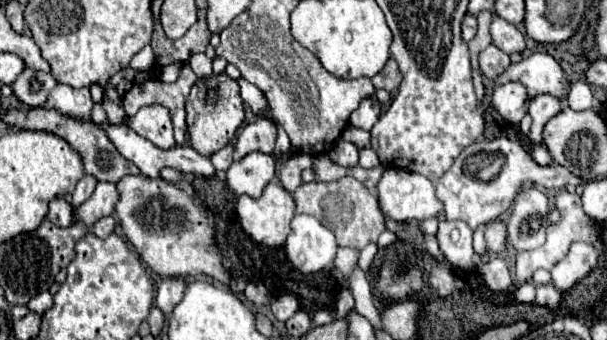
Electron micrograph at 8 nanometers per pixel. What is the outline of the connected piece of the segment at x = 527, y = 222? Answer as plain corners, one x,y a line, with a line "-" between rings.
536,187
518,193
508,221
508,243
516,251
536,249
546,239
548,197

